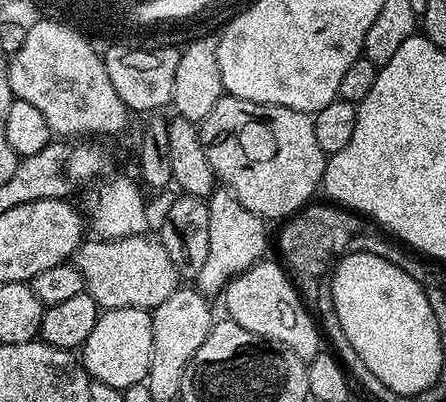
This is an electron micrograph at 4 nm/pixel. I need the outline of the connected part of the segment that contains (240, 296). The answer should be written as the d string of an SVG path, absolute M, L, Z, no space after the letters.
M268 261L256 262L248 270L237 274L224 287L222 299L224 298L224 306L228 309L227 317L246 328L246 332L254 332L254 336L282 344L299 358L311 360L322 353L321 327L285 267L279 261Z

